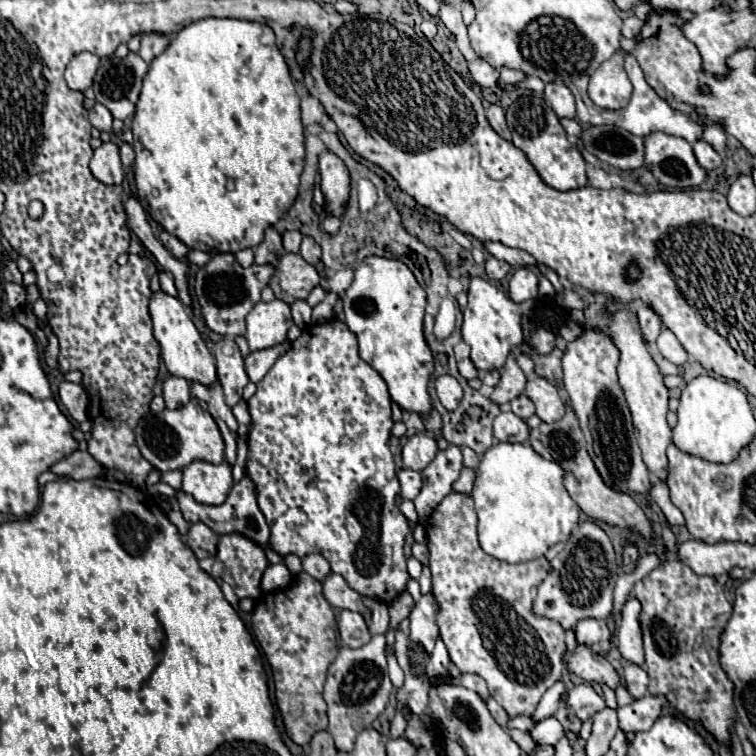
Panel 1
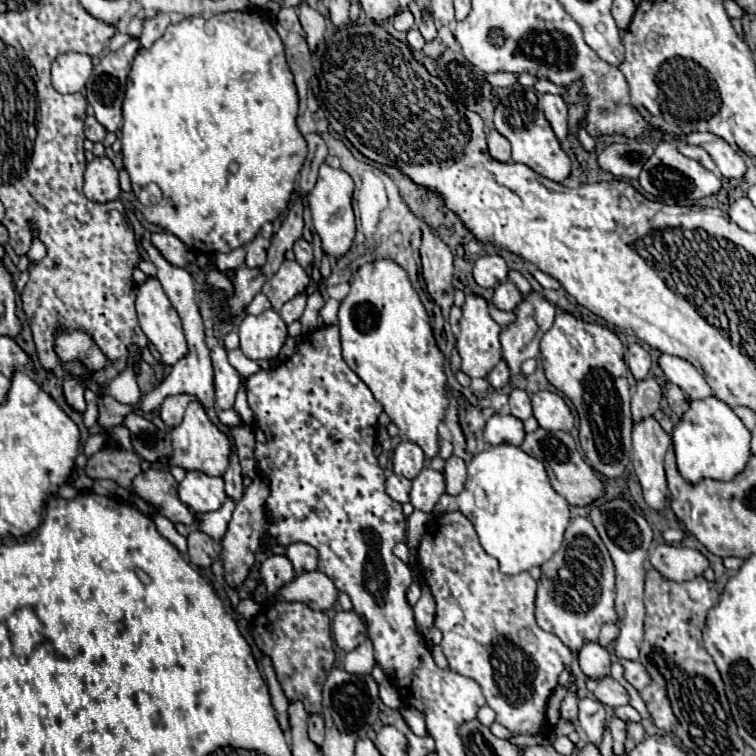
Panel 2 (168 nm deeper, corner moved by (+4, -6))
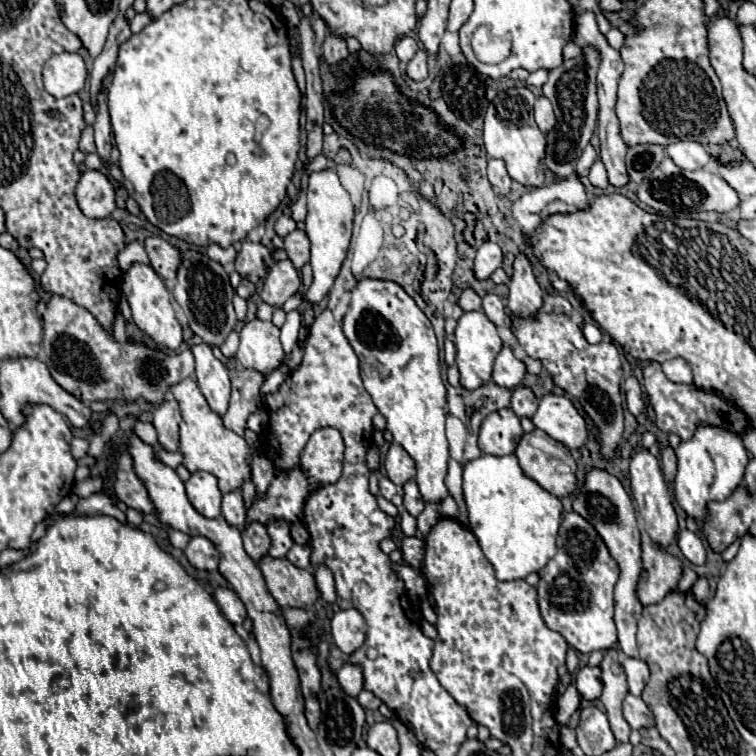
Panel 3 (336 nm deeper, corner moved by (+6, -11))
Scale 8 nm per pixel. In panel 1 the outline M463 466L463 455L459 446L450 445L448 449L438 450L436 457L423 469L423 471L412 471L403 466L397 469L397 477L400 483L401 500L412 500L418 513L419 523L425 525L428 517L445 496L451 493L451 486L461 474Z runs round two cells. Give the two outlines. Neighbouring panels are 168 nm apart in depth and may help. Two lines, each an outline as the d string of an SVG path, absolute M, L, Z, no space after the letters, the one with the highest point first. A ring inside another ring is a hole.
M450 445L448 449L438 450L436 457L420 471L423 485L415 499L415 509L419 523L425 525L428 517L445 496L451 493L451 486L461 474L463 455L459 446Z
M401 466L397 469L397 477L400 483L401 500L415 499L421 492L421 487L423 485L420 472L412 471L412 469Z

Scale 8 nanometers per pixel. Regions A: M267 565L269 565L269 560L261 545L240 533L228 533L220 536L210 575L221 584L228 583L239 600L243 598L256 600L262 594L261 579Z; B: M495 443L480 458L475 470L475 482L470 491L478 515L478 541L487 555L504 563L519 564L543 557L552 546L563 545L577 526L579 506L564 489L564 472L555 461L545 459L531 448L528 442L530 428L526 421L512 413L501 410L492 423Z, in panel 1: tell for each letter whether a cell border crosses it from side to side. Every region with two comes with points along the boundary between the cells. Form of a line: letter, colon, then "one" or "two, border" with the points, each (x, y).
A: one
B: two, border (495, 442), (511, 442), (527, 442)

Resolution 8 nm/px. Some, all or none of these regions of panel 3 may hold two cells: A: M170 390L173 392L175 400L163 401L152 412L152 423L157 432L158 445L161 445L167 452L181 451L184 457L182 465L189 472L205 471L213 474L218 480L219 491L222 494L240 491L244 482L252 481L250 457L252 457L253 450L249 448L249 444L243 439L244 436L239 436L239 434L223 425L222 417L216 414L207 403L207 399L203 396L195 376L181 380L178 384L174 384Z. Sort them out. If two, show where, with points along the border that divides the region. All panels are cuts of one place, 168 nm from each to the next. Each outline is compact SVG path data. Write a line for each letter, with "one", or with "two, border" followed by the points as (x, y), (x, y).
A: two, border (175, 400), (181, 417), (179, 422), (179, 450)

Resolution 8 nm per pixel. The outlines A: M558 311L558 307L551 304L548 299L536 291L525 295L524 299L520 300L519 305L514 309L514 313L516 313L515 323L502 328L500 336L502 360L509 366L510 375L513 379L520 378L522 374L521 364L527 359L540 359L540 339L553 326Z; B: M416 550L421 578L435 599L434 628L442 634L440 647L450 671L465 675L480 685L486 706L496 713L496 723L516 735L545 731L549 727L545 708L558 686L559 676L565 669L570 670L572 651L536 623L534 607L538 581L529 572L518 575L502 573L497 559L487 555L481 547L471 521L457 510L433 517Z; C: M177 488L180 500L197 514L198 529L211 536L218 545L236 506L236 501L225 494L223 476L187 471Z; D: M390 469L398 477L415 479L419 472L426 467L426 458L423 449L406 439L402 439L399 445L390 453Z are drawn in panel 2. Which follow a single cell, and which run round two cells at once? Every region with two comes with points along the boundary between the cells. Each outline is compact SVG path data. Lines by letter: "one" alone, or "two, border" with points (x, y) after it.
A: one
B: one
C: two, border (227, 498), (216, 510), (197, 514)
D: one

